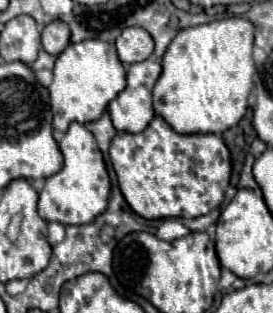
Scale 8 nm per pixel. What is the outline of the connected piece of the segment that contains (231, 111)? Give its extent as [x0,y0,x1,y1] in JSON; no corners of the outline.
[154,16,256,134]

